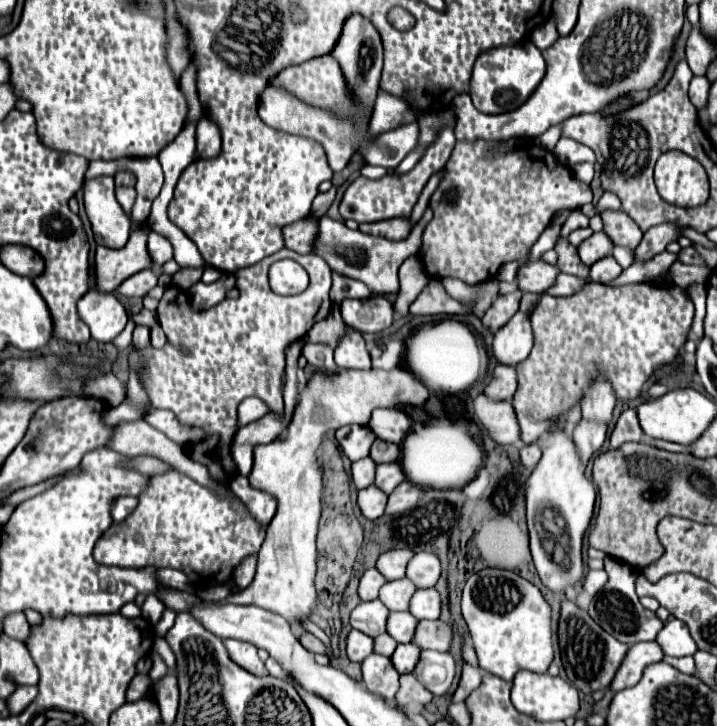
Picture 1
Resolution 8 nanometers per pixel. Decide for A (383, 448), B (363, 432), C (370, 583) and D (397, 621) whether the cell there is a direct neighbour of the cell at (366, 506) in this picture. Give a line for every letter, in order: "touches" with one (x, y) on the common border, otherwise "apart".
A: apart
B: apart
C: apart
D: apart

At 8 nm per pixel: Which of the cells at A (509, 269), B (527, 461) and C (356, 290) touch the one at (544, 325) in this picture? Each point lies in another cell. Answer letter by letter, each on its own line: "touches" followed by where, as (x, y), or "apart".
A: apart
B: touches (527, 444)
C: apart

